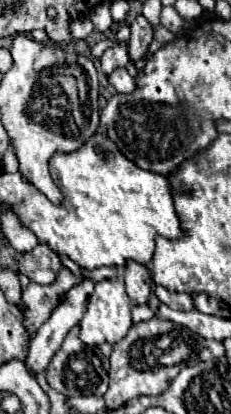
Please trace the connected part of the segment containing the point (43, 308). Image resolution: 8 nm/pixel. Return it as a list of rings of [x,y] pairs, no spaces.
[[[61,267],[61,273],[57,273],[57,281],[53,281],[53,285],[29,283],[29,287],[23,291],[21,305],[25,307],[25,327],[33,335],[49,319],[49,309],[57,305],[57,297],[61,297],[65,289],[73,289],[81,277],[83,275],[75,275],[67,267]]]

